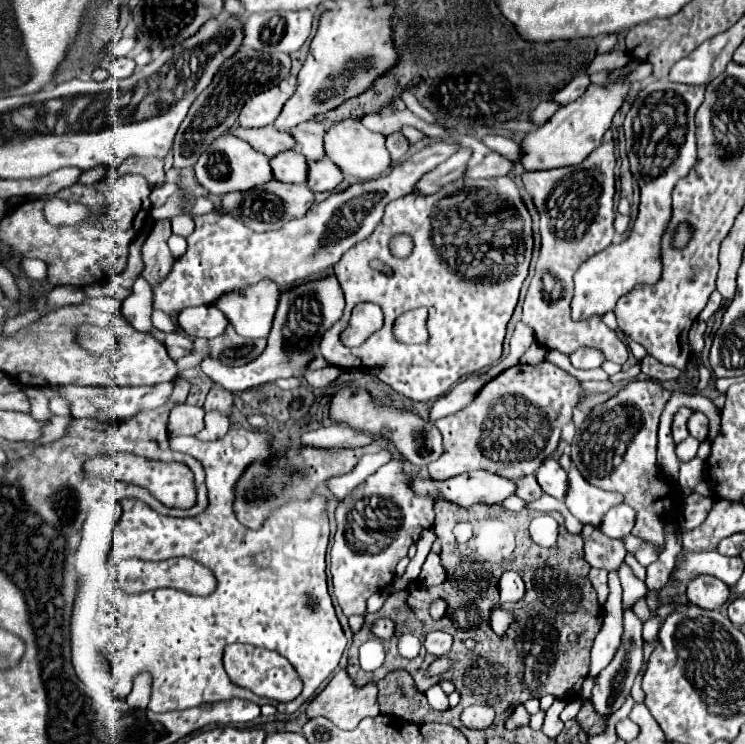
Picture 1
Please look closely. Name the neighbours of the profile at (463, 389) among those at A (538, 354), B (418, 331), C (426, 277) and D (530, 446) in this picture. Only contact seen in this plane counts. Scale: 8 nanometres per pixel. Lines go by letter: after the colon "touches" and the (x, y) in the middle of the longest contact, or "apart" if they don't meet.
A: apart
B: apart
C: touches (454, 384)
D: touches (462, 408)

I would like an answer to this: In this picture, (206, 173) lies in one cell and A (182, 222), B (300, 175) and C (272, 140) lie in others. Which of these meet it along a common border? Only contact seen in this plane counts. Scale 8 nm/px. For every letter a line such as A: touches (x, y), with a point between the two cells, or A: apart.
A: apart
B: touches (271, 168)
C: touches (250, 145)

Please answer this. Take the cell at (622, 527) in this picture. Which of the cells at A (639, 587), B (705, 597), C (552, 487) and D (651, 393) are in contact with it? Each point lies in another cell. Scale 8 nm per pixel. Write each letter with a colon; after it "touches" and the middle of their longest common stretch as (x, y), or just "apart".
A: apart
B: apart
C: apart
D: touches (636, 514)

